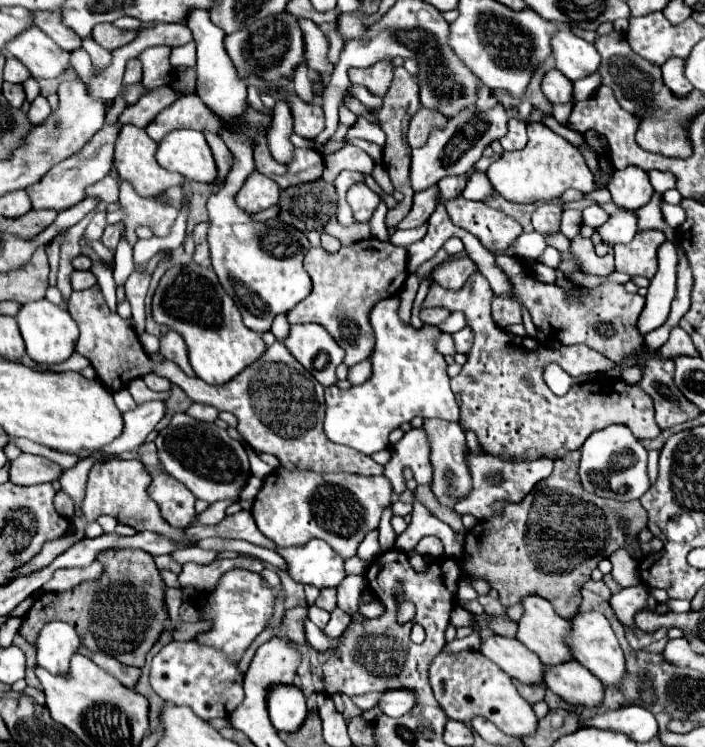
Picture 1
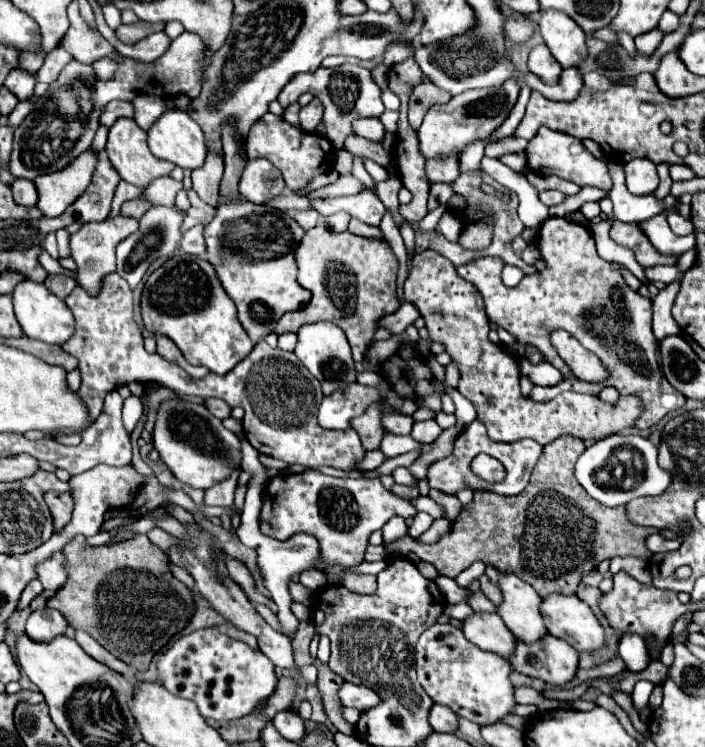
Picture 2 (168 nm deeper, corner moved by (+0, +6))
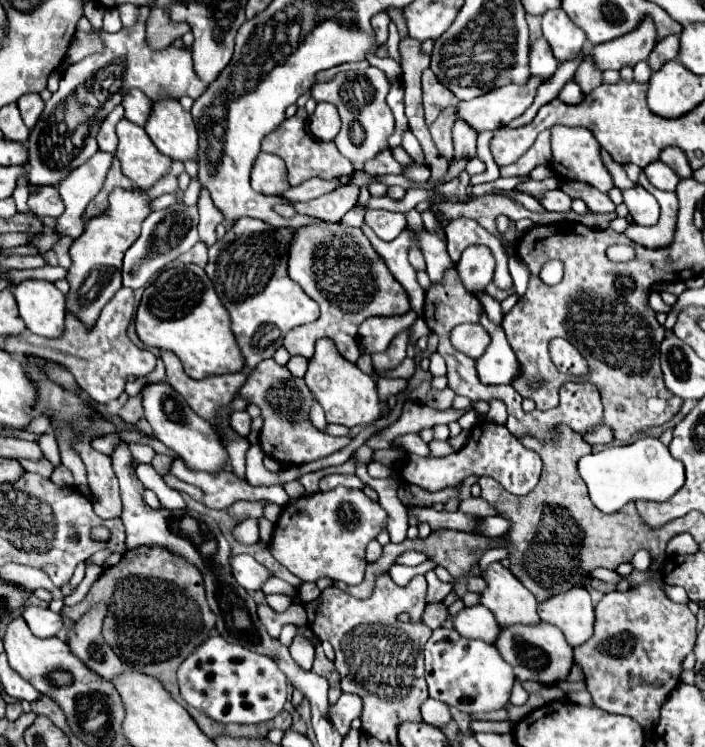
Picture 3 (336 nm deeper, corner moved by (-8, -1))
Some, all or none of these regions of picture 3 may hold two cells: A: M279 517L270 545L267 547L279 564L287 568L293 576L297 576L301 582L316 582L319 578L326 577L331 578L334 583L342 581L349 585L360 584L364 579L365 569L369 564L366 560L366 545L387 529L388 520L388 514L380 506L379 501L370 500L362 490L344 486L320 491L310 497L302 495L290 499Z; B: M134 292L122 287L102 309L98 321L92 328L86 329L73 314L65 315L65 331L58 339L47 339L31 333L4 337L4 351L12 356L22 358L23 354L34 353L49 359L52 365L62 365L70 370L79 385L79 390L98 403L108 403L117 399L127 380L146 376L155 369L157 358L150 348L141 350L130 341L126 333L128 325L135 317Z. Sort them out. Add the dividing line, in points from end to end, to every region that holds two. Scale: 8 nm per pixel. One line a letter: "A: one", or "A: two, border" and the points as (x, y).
A: one
B: one

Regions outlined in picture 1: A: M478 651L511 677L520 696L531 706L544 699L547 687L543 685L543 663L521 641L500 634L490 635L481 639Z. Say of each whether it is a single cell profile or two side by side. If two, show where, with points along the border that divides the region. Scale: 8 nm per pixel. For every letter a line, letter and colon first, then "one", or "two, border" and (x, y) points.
A: two, border (513, 680), (528, 683), (542, 684)

